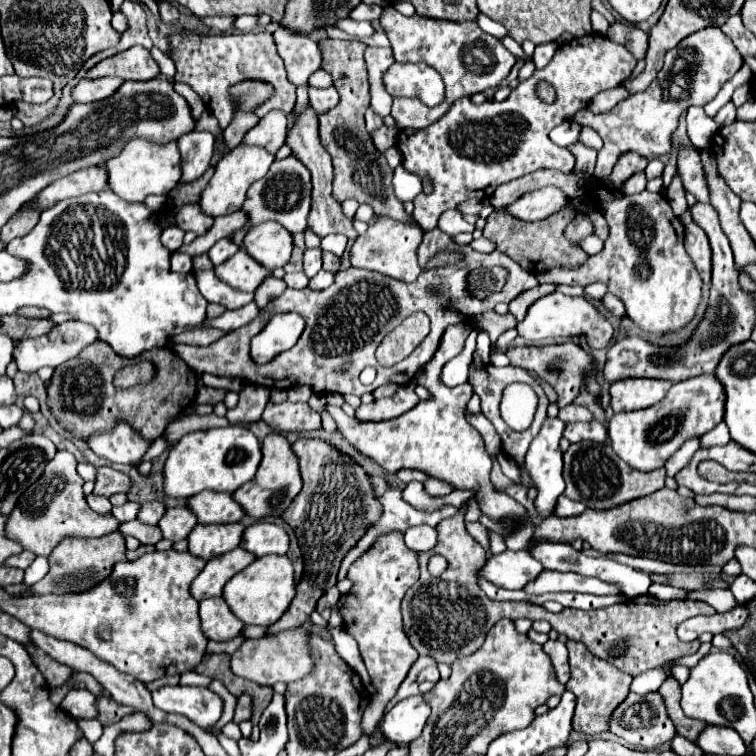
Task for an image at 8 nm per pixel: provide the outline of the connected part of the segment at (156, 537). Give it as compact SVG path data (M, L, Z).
M132 520L132 522L120 524L120 532L124 536L138 538L142 544L158 544L162 540L162 534L160 534L158 526L148 526L148 524L140 522L140 520Z

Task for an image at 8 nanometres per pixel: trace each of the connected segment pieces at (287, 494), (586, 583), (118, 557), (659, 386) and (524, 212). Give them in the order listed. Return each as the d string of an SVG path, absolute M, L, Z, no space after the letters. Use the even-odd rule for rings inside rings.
M272 432L262 442L262 462L260 470L256 472L256 478L248 482L248 486L240 486L240 490L236 490L234 494L234 500L246 510L248 516L262 520L268 516L280 516L300 490L302 490L302 478L300 478L298 456L294 454L290 442L282 434Z
M544 570L534 582L524 588L526 594L546 594L546 592L586 592L586 594L622 594L620 586L604 582L600 578L588 578L572 572L552 572Z
M120 532L108 534L104 538L64 538L64 542L60 542L56 550L52 550L52 554L48 556L50 572L46 574L46 578L26 588L20 596L78 594L90 590L92 586L98 586L104 578L108 578L108 574L112 574L112 566L116 562L124 562L124 560L126 560L126 546L124 546L124 536Z
M626 378L612 384L612 410L630 412L654 406L670 390L668 380L648 380L648 378Z
M548 186L548 188L540 188L536 192L524 194L520 200L506 206L504 210L514 214L520 220L532 222L532 220L544 220L544 218L556 214L558 210L562 210L562 206L566 206L568 200L570 198L560 188Z

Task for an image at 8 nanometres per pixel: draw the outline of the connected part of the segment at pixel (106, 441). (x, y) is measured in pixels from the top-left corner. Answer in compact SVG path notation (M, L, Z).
M118 422L112 430L96 432L86 442L96 456L102 456L110 462L122 462L122 464L140 460L150 446L150 442L142 438L138 430L134 430L126 422Z

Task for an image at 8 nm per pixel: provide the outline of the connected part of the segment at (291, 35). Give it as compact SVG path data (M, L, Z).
M276 28L274 40L278 46L278 54L286 64L288 80L292 84L296 86L306 84L310 74L322 68L320 48L308 36L302 36L284 28Z

